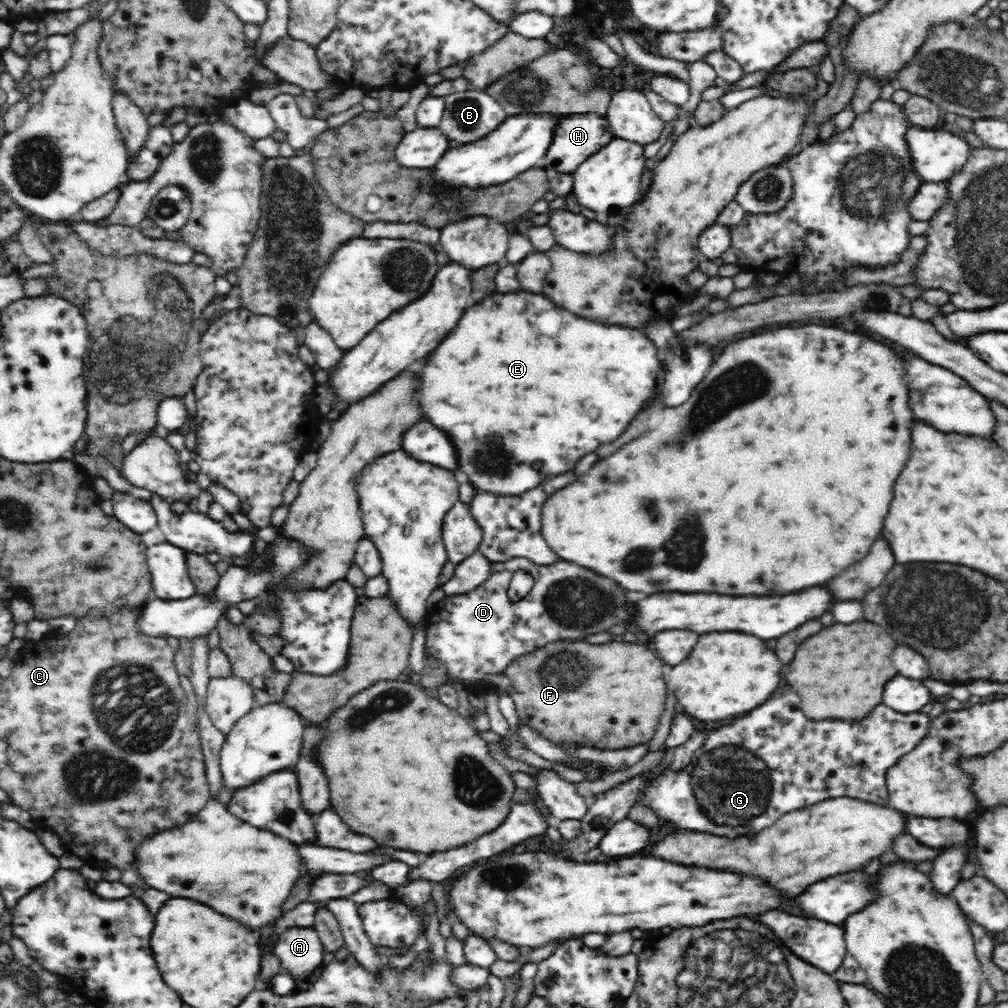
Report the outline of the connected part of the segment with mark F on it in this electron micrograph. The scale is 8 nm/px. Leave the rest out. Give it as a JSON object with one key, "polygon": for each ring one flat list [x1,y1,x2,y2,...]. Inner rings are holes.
{"polygon":[[634,640,630,642,610,642,610,644,586,644,586,641,580,642,566,642,558,641,555,643,548,643,539,649,532,651,531,653,524,654,522,657,516,658,504,675,509,679,511,689,506,694,512,698,514,705,516,705,516,713,518,713,518,725,530,727,532,731,540,733,541,738,546,738,549,742,552,742,555,746,563,749,564,746,569,748,597,748,600,750,606,749,626,749,634,748,634,746,646,745,654,736,656,732,656,726,660,724,660,718,662,712,664,712,664,702,666,702,666,679,665,674,667,669,662,667,662,660,656,658,656,654,648,648,644,648,643,645,639,645]]}

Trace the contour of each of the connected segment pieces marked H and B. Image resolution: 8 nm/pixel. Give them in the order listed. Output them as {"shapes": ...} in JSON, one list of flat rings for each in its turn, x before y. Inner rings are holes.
{"shapes":[[[592,112,560,115,556,131,553,134,552,146,548,148,542,165,552,174,558,172,572,174,580,166,580,163,586,162,590,156,596,154,615,138,606,116,600,117]],[[470,88,445,97,444,114,438,128,452,143,464,145,485,138,486,135,497,130,506,117,507,114,502,105,491,95,484,90]]]}

